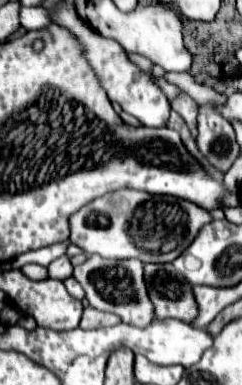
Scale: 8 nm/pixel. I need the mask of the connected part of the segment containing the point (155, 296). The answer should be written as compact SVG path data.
M172 263L144 265L144 277L158 319L196 319L198 309L192 285L182 277L182 273L174 269Z

